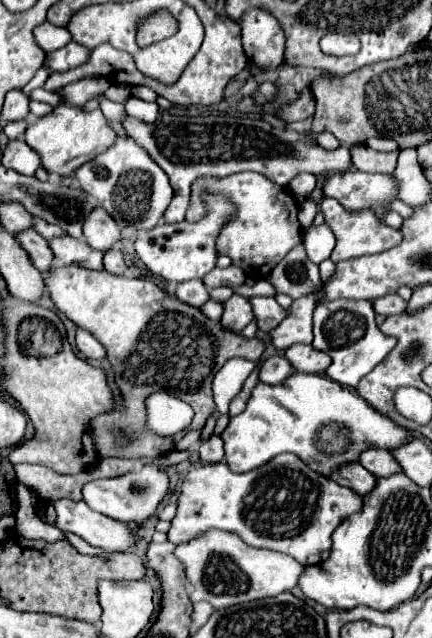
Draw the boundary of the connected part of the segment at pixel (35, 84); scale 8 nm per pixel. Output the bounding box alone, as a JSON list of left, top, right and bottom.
[23,66,49,96]

